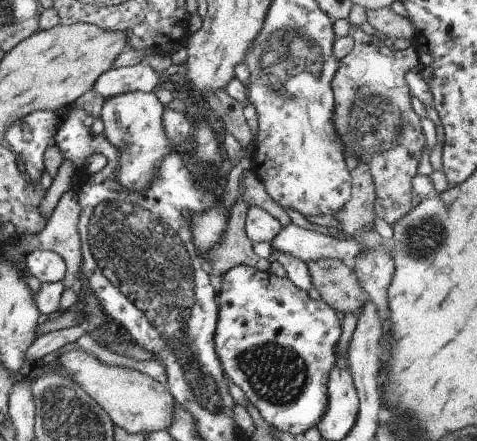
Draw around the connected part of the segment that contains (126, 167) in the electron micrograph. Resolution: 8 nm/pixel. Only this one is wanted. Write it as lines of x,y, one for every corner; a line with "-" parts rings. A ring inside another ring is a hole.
151,91
127,92
103,100
99,115
103,126
102,136
118,150
116,180
128,192
142,192
142,188
154,180
162,158
168,153
178,152
176,146
172,146
164,136
161,120
164,109

